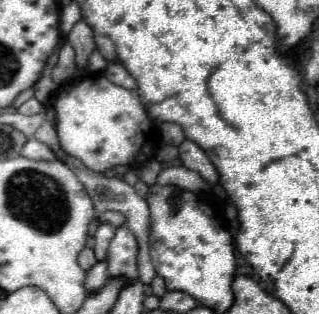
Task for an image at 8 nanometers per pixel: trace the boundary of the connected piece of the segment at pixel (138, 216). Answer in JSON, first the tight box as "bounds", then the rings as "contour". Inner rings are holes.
{"bounds":[35,110,155,284],"contour":[[[51,110],[51,114],[49,114],[49,118],[47,118],[47,122],[39,128],[39,132],[35,134],[35,138],[37,140],[41,140],[43,144],[47,144],[53,152],[55,152],[55,156],[63,162],[63,164],[67,164],[77,176],[79,176],[79,182],[85,186],[85,192],[89,194],[89,198],[93,200],[93,206],[97,208],[97,212],[103,212],[103,210],[115,210],[115,212],[121,212],[125,218],[127,218],[127,224],[129,224],[129,228],[131,228],[131,232],[133,232],[133,236],[137,238],[137,242],[139,242],[139,256],[137,256],[137,268],[139,268],[139,280],[143,282],[143,284],[151,284],[151,280],[153,280],[153,276],[155,276],[155,268],[153,268],[153,264],[151,264],[151,258],[149,258],[149,208],[147,208],[147,202],[135,192],[135,188],[133,186],[129,186],[125,180],[121,180],[119,178],[119,182],[117,182],[117,178],[107,178],[107,176],[103,176],[103,174],[99,174],[99,172],[93,172],[93,170],[89,170],[83,162],[79,162],[77,158],[73,158],[73,156],[69,156],[69,154],[65,154],[63,150],[61,150],[61,146],[59,146],[59,140],[57,140],[57,132],[55,132],[55,112]]]}

